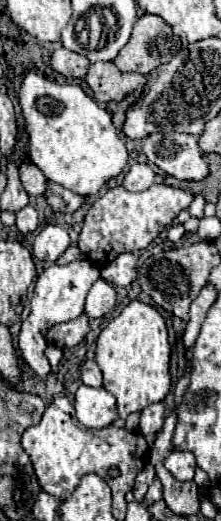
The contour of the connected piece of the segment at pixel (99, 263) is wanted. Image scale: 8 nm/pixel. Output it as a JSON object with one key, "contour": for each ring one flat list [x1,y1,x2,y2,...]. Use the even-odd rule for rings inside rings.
{"contour":[[153,183,141,193,131,193,121,185,111,187,89,207,77,245,91,265,103,269,103,265,113,261,119,253,145,249,167,225,171,225,181,209,189,207,191,201,193,195,189,191,175,189,165,183]]}

